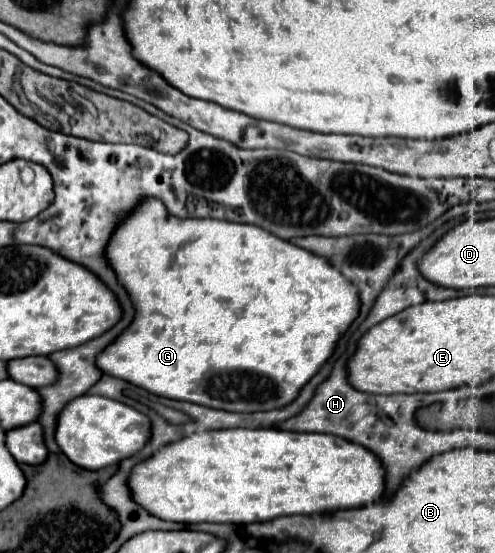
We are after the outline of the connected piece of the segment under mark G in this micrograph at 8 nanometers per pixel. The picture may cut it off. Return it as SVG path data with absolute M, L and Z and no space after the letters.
M152 196L148 200L142 198L136 204L136 208L132 208L128 216L124 216L124 220L118 222L118 226L114 228L108 240L108 248L104 256L108 260L108 266L112 266L116 280L120 280L122 288L130 296L130 302L134 306L134 318L128 324L128 328L122 330L114 338L114 342L110 342L100 352L100 356L96 358L96 366L108 376L126 380L138 388L148 390L150 394L172 398L172 400L186 400L208 408L228 410L228 412L258 412L258 410L282 408L298 396L300 388L330 358L338 338L346 332L350 322L356 318L356 288L352 288L352 284L348 284L348 280L344 280L344 276L340 276L340 272L336 272L332 264L328 264L324 258L308 250L302 250L286 240L280 240L278 236L272 236L260 226L236 224L236 222L214 220L214 218L176 218L166 210L162 200Z

